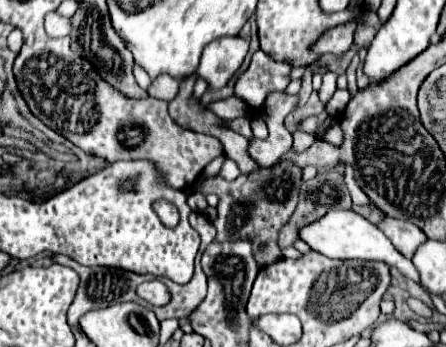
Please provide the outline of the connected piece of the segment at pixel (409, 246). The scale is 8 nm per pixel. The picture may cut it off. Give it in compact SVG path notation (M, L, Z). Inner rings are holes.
M384 216L382 222L378 222L378 228L390 238L390 242L396 246L396 250L400 254L404 254L406 258L412 258L416 246L426 242L426 234L422 230L418 230L418 226L414 226L406 220L400 220L400 218Z

